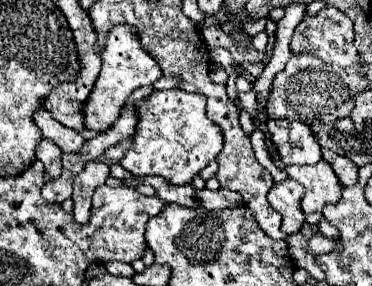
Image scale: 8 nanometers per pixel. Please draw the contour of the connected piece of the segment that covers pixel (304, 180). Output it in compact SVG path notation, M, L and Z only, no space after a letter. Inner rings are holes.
M320 160L314 166L286 166L284 172L288 178L304 186L304 196L300 208L304 214L322 212L324 206L336 204L340 200L340 184L336 184L336 174L326 160Z

